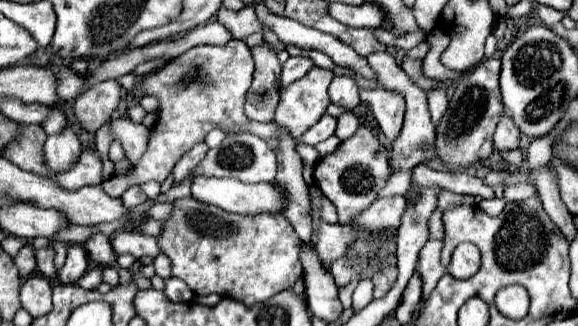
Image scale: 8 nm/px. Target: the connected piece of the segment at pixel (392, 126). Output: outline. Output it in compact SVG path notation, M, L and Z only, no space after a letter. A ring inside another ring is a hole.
M360 89L360 101L372 109L382 133L390 143L394 143L404 121L404 97L386 89Z

